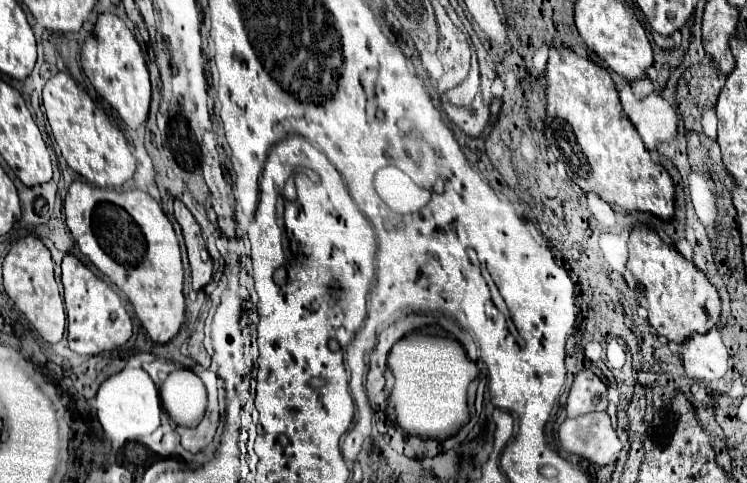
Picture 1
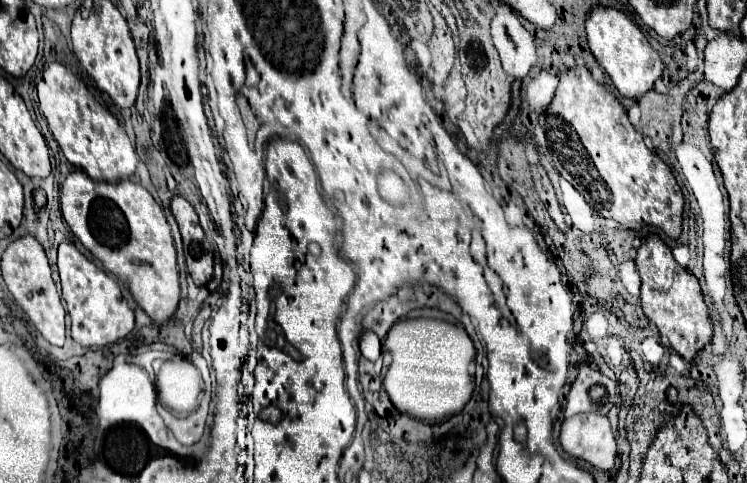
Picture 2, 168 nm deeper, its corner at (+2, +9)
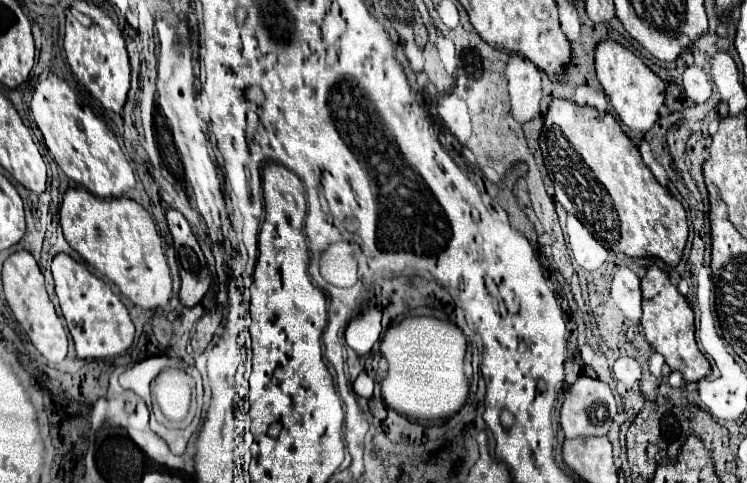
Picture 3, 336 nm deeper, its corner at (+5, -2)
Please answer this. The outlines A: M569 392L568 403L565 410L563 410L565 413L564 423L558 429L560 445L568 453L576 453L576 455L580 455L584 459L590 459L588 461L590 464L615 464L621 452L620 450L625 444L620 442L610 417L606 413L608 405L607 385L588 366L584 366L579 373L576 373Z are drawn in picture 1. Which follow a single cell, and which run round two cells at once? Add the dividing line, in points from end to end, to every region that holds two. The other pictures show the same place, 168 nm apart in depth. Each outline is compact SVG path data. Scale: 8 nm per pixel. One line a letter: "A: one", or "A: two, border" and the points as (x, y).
A: two, border (605, 410), (596, 410), (573, 417), (565, 417)

